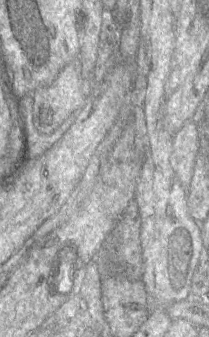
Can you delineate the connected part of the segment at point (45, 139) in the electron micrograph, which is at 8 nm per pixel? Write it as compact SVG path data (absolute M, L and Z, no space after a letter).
M33 93L23 96L23 106L27 111L27 132L25 132L26 155L32 159L38 158L49 150L76 121L77 113L71 114L51 134L40 133L33 124Z

